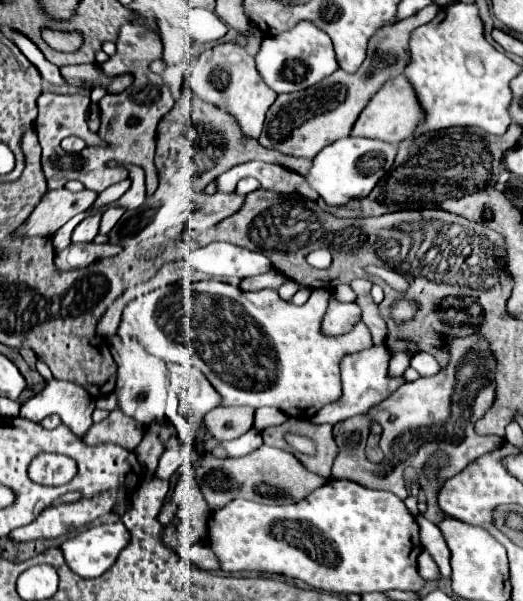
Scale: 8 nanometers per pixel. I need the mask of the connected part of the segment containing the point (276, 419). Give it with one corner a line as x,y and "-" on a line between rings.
257,408
255,410
255,428
261,432
267,426
277,426
283,424
287,420
287,416
283,412
279,412
277,408

